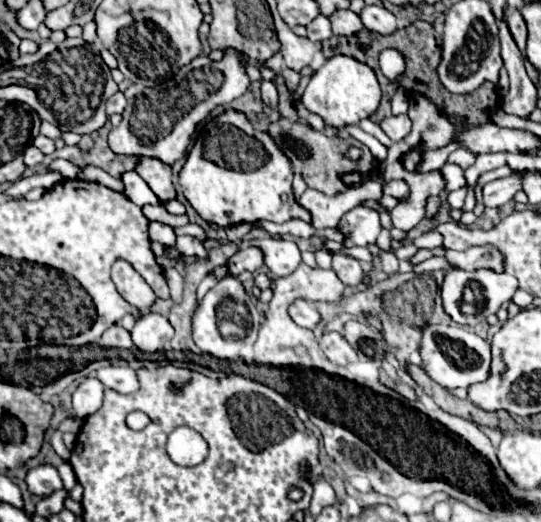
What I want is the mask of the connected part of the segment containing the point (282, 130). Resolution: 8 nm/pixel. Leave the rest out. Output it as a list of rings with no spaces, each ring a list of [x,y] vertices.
[[[280,119],[276,123],[270,123],[268,127],[268,135],[276,141],[276,145],[280,147],[280,151],[290,159],[292,169],[298,171],[306,185],[312,189],[318,189],[326,195],[336,195],[340,191],[344,191],[344,183],[340,183],[340,179],[336,179],[336,175],[340,175],[340,171],[360,171],[362,175],[366,175],[368,171],[372,171],[372,163],[374,157],[368,151],[368,147],[362,147],[362,157],[358,161],[352,161],[346,157],[346,151],[352,147],[352,137],[348,135],[348,139],[342,137],[326,137],[320,131],[314,131],[312,127],[308,127],[302,121],[288,121],[288,119]]]

